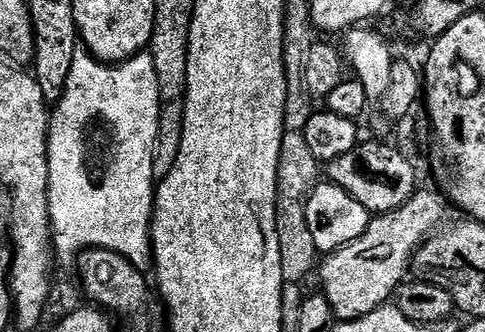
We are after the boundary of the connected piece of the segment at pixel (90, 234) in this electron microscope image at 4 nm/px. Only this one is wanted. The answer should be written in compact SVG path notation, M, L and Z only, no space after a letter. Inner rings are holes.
M80 51L73 55L73 67L69 70L69 83L65 83L65 91L59 101L54 102L53 112L49 117L49 128L47 131L47 158L49 159L49 213L51 215L51 232L53 237L53 253L63 265L74 266L79 252L83 249L108 249L114 253L119 253L126 257L130 265L136 267L150 266L153 261L153 250L151 247L151 215L155 212L155 191L157 188L157 178L153 175L153 163L155 162L155 144L159 134L159 115L161 112L161 98L159 96L159 84L157 83L157 71L153 67L153 59L150 52L144 51L136 57L131 57L128 61L118 63L104 63L91 56L86 51ZM94 121L104 121L111 128L111 141L115 146L111 149L111 162L107 165L107 174L103 177L100 185L94 185L91 177L87 174L87 128Z

